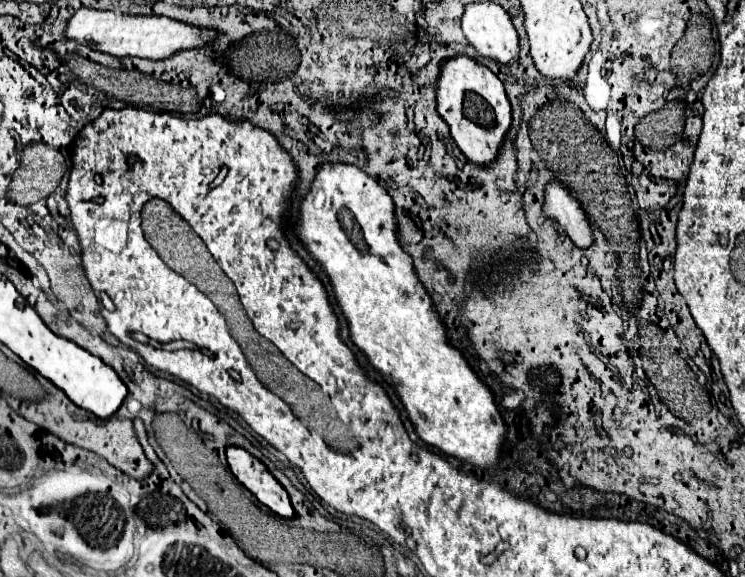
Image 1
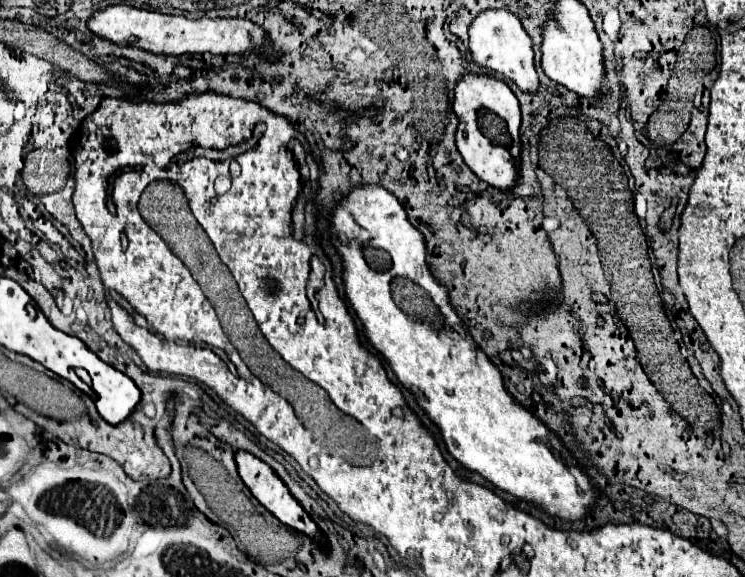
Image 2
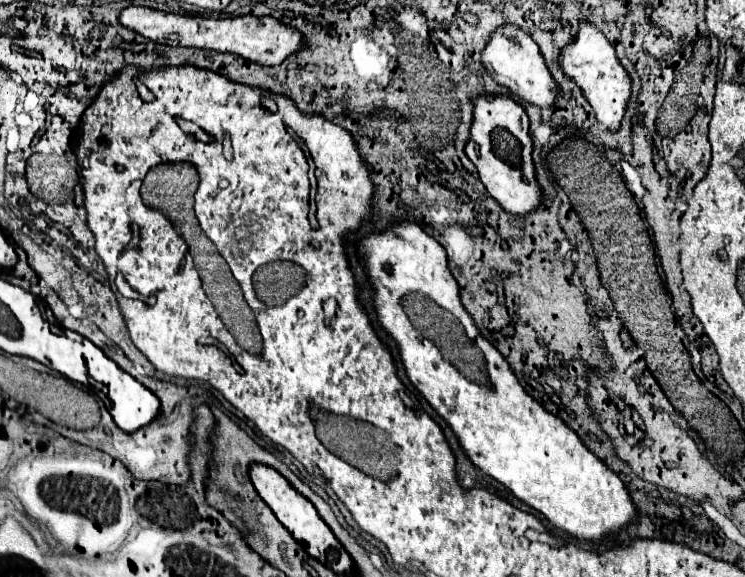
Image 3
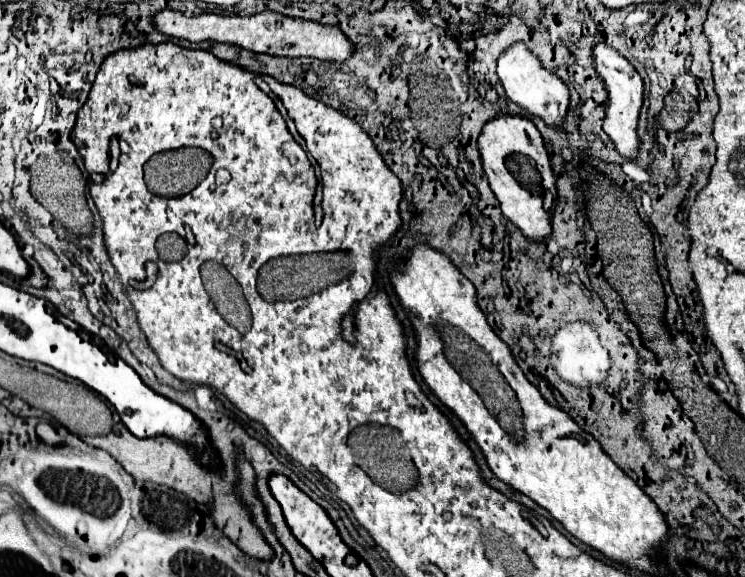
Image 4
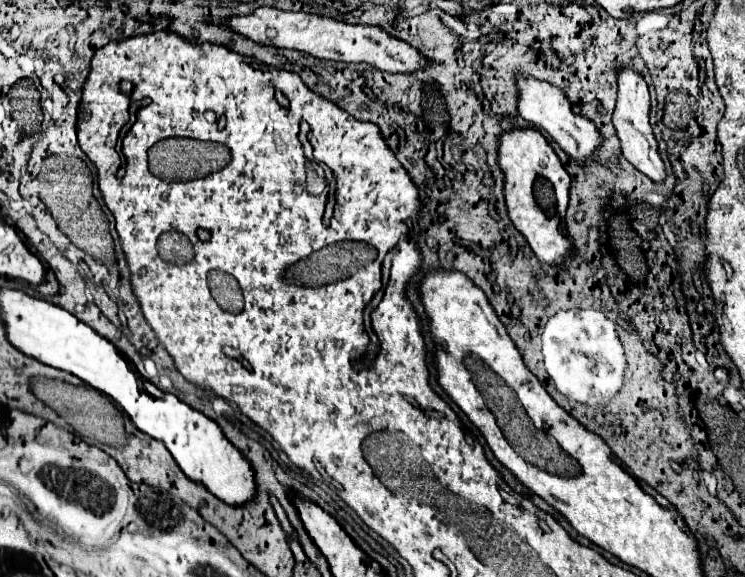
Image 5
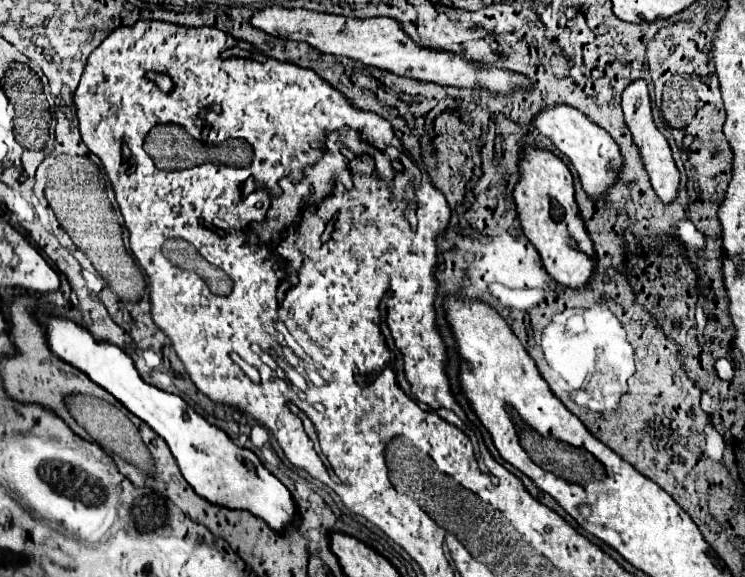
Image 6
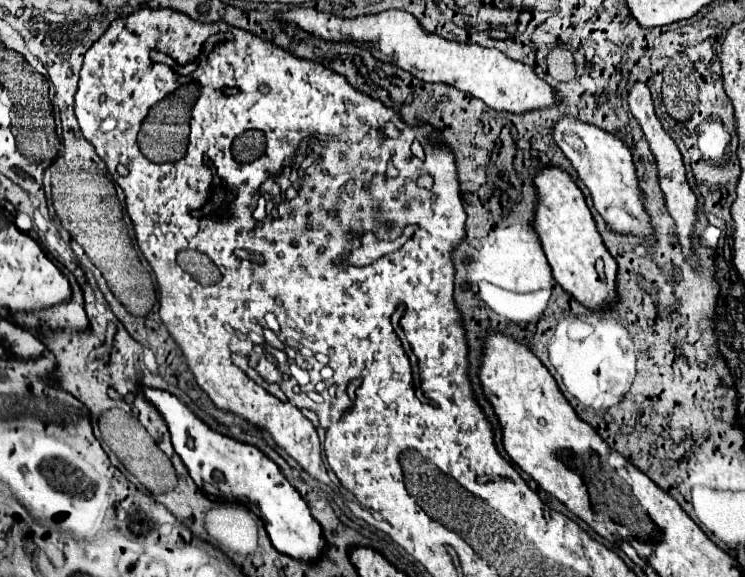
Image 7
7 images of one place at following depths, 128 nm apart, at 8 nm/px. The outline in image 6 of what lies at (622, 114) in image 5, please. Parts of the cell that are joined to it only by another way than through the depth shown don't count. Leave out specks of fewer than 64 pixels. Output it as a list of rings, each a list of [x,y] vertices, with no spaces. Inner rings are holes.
[[[634,80],[624,92],[622,92],[622,112],[624,112],[624,122],[632,134],[634,144],[640,150],[640,158],[644,164],[644,170],[650,176],[650,184],[654,188],[654,192],[658,194],[658,198],[664,204],[670,204],[676,198],[678,192],[678,184],[680,184],[680,176],[676,170],[676,164],[672,160],[672,152],[670,146],[666,142],[666,138],[660,134],[660,130],[656,128],[654,120],[652,120],[652,112],[650,112],[650,96],[648,96],[648,86],[644,80]]]

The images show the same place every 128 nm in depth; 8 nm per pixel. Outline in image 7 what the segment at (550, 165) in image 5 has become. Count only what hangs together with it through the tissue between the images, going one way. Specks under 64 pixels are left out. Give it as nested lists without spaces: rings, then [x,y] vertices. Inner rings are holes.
[[[546,166],[534,176],[534,190],[536,190],[536,210],[534,210],[534,232],[540,238],[542,250],[548,258],[548,264],[552,268],[554,280],[572,294],[580,304],[588,308],[604,308],[608,300],[616,298],[616,260],[606,252],[604,242],[596,230],[594,218],[584,202],[584,196],[580,188],[574,184],[570,174],[558,166]]]

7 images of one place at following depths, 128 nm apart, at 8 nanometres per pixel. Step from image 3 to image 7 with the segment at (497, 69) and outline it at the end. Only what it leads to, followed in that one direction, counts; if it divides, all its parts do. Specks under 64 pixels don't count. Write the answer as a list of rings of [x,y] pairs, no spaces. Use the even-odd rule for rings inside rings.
[[[564,116],[554,124],[552,138],[572,162],[580,180],[590,190],[594,208],[612,230],[652,240],[652,228],[648,224],[648,214],[644,212],[644,196],[640,196],[640,188],[636,188],[636,168],[630,150],[616,136],[572,116]]]

